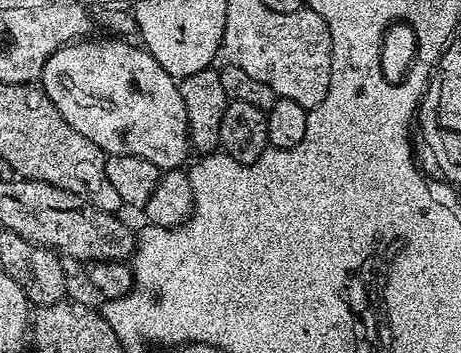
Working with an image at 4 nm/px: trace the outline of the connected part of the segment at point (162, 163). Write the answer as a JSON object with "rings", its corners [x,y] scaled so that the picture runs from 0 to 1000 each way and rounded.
{"rings":[[[241,105],[228,108],[226,116],[197,113],[174,110],[154,119],[152,127],[134,127],[102,170],[93,193],[89,249],[106,269],[106,280],[124,303],[124,314],[132,314],[141,348],[150,348],[150,360],[158,360],[158,371],[176,371],[176,382],[184,382],[184,394],[202,394],[202,405],[210,405],[210,416],[219,416],[226,433],[234,439],[245,433],[254,439],[297,439],[306,450],[323,450],[323,462],[332,462],[347,484],[403,470],[408,465],[406,431],[414,433],[419,419],[414,414],[412,348],[406,343],[406,309],[401,286],[393,275],[388,229],[369,218],[358,201],[358,190],[349,190],[349,178],[341,178],[341,167],[332,167],[332,156],[299,125],[293,125],[293,130],[282,127],[275,116],[247,116]]]}

